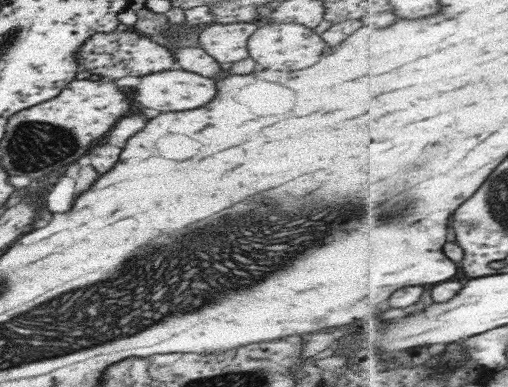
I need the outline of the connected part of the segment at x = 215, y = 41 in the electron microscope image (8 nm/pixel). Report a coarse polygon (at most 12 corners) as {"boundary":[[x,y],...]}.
{"boundary":[[251,22],[210,23],[197,43],[217,63],[248,57]]}

